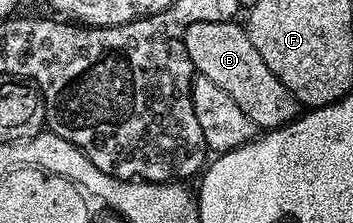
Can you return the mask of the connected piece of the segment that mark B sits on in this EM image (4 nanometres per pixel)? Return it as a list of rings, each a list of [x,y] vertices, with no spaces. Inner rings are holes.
[[[197,21],[190,23],[183,34],[183,44],[185,45],[185,53],[189,53],[189,61],[195,66],[196,72],[220,86],[229,97],[233,97],[242,113],[245,113],[245,116],[255,123],[256,128],[284,127],[285,124],[299,118],[301,114],[299,99],[293,97],[293,93],[289,93],[289,89],[285,89],[285,85],[281,85],[281,81],[275,76],[273,69],[269,69],[269,65],[265,65],[265,61],[261,61],[261,53],[257,53],[257,49],[253,49],[253,41],[249,41],[247,28],[242,22]]]

